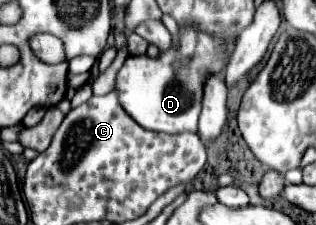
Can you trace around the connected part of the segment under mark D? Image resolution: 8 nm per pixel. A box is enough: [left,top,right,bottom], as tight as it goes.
[114,23,236,133]

